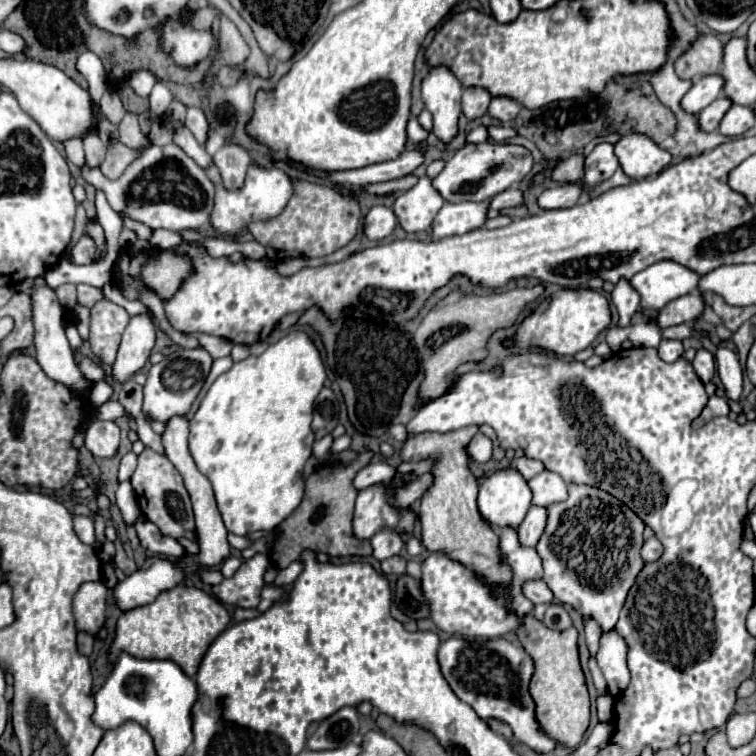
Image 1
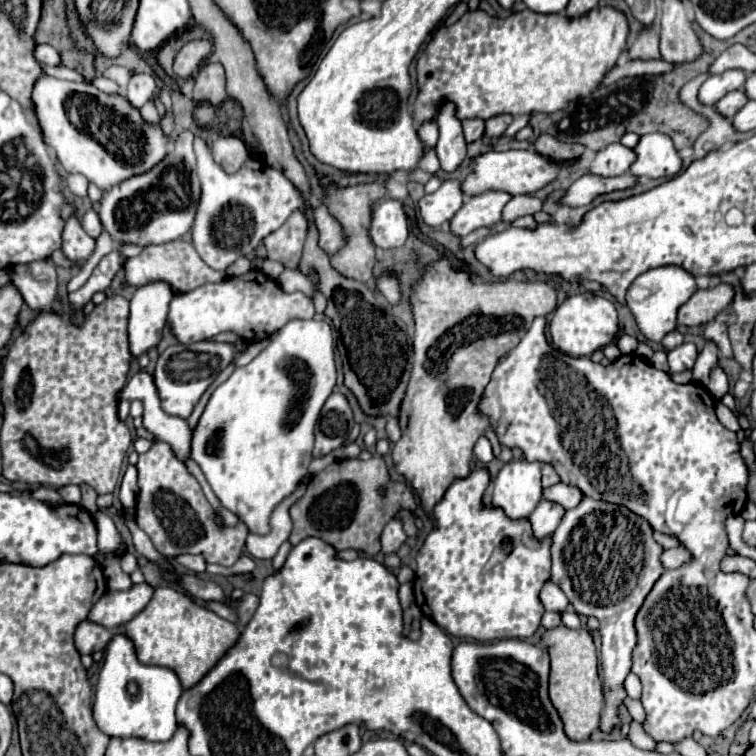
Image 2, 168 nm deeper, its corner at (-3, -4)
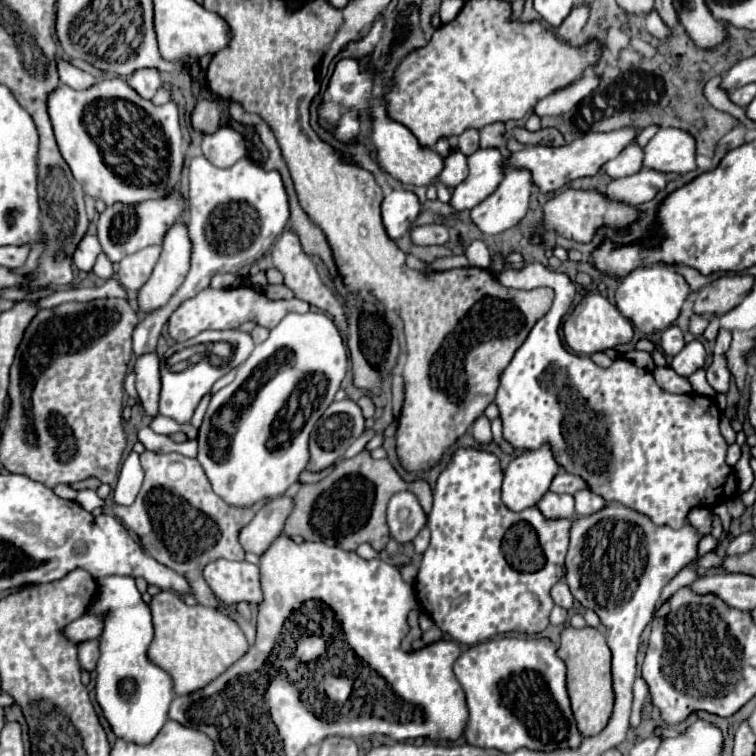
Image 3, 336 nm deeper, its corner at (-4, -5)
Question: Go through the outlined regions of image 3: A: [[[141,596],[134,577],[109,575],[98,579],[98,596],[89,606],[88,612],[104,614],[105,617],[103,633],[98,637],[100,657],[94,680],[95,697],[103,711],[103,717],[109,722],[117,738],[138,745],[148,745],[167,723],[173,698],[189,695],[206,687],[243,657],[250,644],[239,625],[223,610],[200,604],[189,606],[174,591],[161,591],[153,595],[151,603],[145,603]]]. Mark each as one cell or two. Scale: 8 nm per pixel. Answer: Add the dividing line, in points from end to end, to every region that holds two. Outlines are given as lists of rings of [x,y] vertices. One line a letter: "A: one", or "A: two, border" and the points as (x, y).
A: two, border (148, 603), (153, 636), (148, 645), (146, 656), (171, 677), (176, 695)

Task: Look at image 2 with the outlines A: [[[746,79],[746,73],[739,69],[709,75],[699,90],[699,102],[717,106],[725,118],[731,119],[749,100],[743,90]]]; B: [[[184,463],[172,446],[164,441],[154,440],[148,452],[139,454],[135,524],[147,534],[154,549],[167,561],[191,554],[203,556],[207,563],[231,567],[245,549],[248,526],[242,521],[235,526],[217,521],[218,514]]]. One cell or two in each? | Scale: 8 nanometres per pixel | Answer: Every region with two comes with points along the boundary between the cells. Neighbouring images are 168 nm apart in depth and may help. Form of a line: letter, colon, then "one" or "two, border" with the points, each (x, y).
A: two, border (742, 88), (728, 91), (715, 105)
B: one

